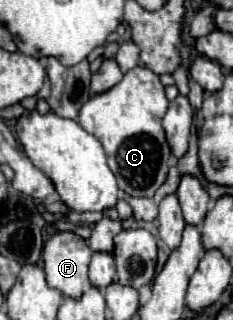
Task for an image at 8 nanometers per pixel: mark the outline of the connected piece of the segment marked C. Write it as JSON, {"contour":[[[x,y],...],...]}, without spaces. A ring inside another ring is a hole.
{"contour":[[[134,67],[112,89],[90,97],[78,111],[78,123],[96,135],[106,151],[108,167],[118,179],[118,189],[130,197],[152,197],[166,181],[170,145],[164,137],[162,117],[168,109],[164,85],[146,67]]]}

